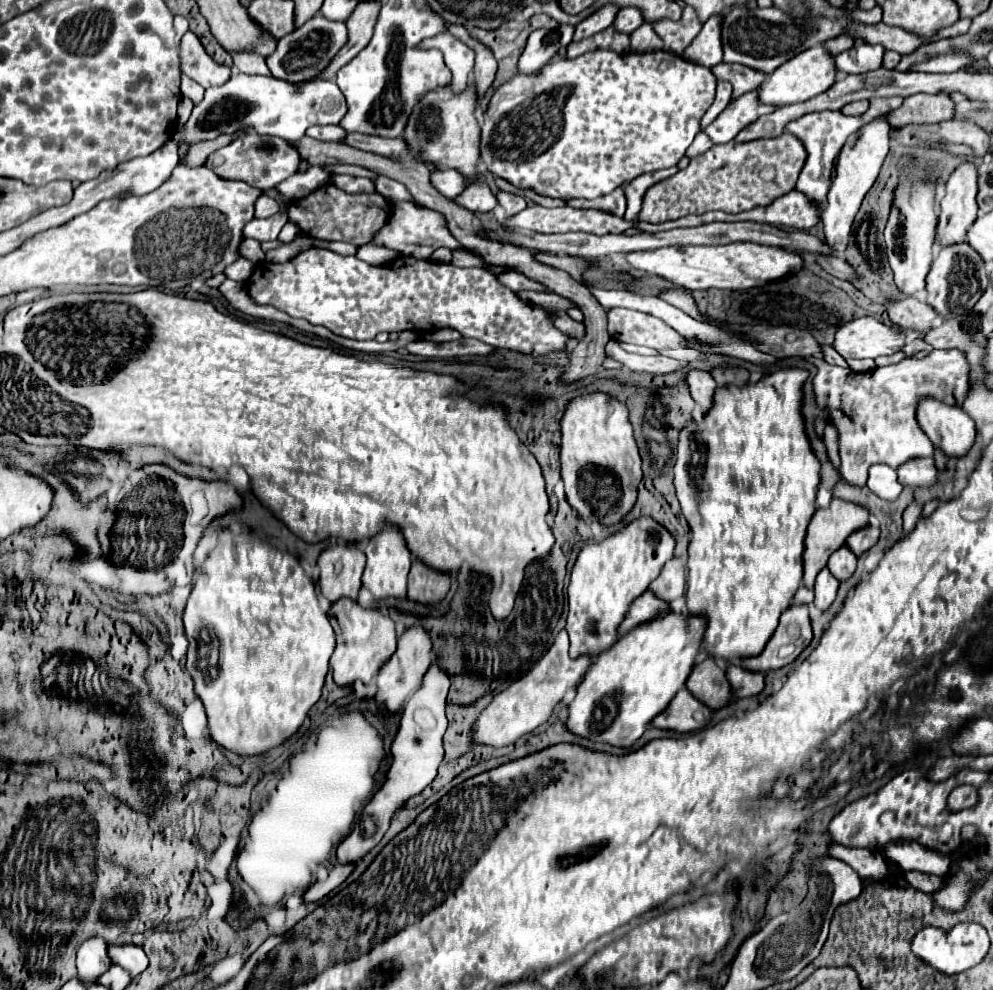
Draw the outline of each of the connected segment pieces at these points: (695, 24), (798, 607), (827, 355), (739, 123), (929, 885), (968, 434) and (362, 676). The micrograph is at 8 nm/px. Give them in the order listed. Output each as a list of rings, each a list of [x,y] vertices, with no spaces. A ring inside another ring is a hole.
[[[685,8],[683,18],[679,22],[675,22],[675,24],[667,24],[667,18],[661,18],[657,22],[653,22],[653,30],[665,42],[663,48],[667,52],[675,52],[675,54],[683,54],[683,50],[699,34],[701,26],[703,24],[699,22],[699,18],[695,14],[695,8]]]
[[[793,604],[789,606],[779,620],[779,626],[765,646],[765,650],[755,656],[747,658],[743,666],[753,672],[769,672],[791,664],[813,640],[811,620],[809,620],[809,606],[807,604]]]
[[[821,346],[821,352],[823,352],[823,358],[829,362],[829,364],[837,364],[837,366],[847,366],[847,362],[835,352],[833,346]]]
[[[747,92],[735,102],[731,102],[703,132],[713,140],[713,144],[725,144],[733,140],[749,122],[755,122],[759,116],[771,114],[775,106],[763,106],[759,94]]]
[[[905,872],[903,876],[915,890],[921,890],[921,892],[933,892],[933,890],[941,888],[945,882],[939,876],[929,876],[929,874],[921,874],[921,872]]]
[[[925,398],[919,404],[917,420],[931,438],[933,448],[941,450],[947,458],[963,458],[975,444],[975,422],[961,406],[947,406]]]
[[[347,598],[337,600],[329,610],[329,622],[335,630],[337,646],[331,656],[331,668],[333,668],[333,680],[337,686],[349,686],[353,682],[369,684],[371,678],[381,670],[383,662],[391,658],[395,652],[395,624],[389,618],[387,610],[363,610],[357,602],[351,602]]]

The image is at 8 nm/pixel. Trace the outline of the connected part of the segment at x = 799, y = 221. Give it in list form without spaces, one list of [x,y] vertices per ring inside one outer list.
[[[789,192],[781,198],[777,198],[771,206],[767,208],[757,208],[751,212],[743,212],[743,214],[725,214],[725,212],[707,212],[703,216],[685,216],[681,220],[673,220],[673,222],[663,222],[663,224],[649,224],[649,222],[639,222],[639,228],[643,232],[661,232],[661,230],[671,230],[671,228],[683,228],[683,226],[699,226],[699,224],[707,224],[707,222],[715,222],[715,220],[753,220],[753,222],[767,222],[767,224],[775,224],[775,226],[785,226],[785,228],[793,228],[793,230],[809,230],[819,222],[819,214],[821,210],[809,202],[801,192]]]

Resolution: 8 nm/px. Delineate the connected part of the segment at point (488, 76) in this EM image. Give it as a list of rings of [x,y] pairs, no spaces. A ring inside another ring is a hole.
[[[469,38],[467,42],[469,48],[475,50],[475,68],[473,68],[473,80],[475,80],[475,86],[479,88],[479,96],[485,94],[485,90],[493,84],[493,78],[495,78],[495,72],[497,72],[497,62],[493,58],[493,54],[489,52],[489,48],[483,48],[479,46],[475,40]]]

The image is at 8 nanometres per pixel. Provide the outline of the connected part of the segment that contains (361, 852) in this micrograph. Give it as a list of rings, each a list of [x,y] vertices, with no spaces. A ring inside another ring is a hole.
[[[437,662],[431,664],[431,668],[427,670],[427,674],[423,676],[423,684],[421,688],[413,694],[413,698],[405,704],[401,722],[399,722],[399,730],[393,738],[391,744],[391,756],[393,762],[387,770],[387,778],[383,782],[383,786],[375,792],[373,800],[369,800],[369,804],[363,808],[363,816],[361,822],[367,816],[373,816],[377,830],[373,836],[365,838],[363,830],[361,830],[361,822],[357,822],[351,830],[351,834],[347,834],[347,838],[339,844],[337,848],[337,860],[341,864],[353,864],[357,860],[361,860],[371,848],[375,848],[383,834],[389,830],[391,818],[393,814],[405,806],[405,802],[417,794],[423,792],[425,786],[429,786],[435,776],[437,776],[437,768],[443,762],[445,750],[443,750],[443,734],[447,730],[447,718],[445,718],[445,698],[447,698],[447,690],[449,690],[449,676],[437,666]],[[377,796],[387,796],[387,798],[377,798]],[[387,812],[389,812],[389,824],[387,824]]]

